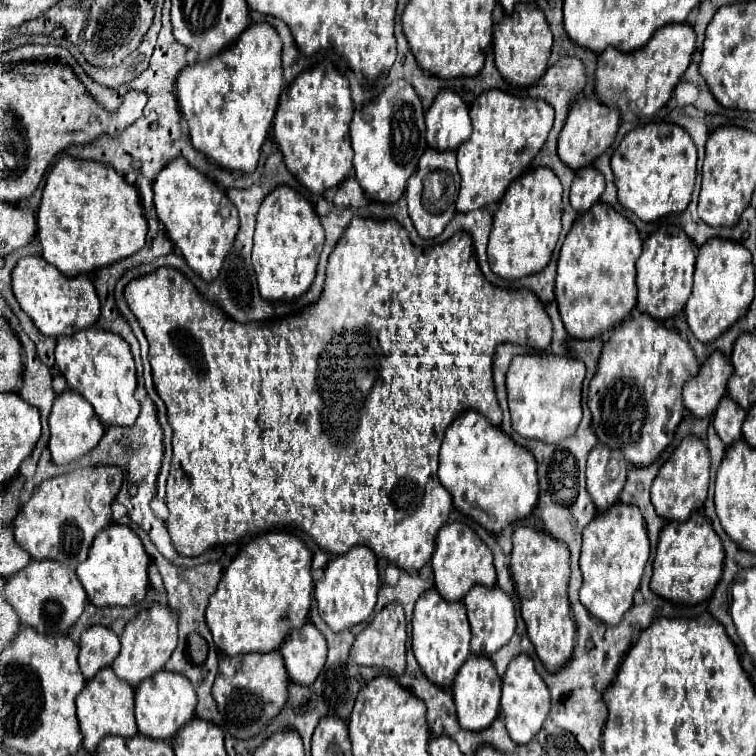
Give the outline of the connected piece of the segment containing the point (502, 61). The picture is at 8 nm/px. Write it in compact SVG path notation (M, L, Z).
M535 4L515 6L513 14L505 16L493 28L495 66L501 72L501 76L517 88L527 88L527 86L537 84L541 80L541 76L547 70L547 60L551 56L551 46L553 46L553 34L549 30L545 14Z

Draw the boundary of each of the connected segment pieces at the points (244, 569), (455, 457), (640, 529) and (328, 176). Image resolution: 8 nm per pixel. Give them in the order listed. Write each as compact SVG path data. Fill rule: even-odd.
M284 531L254 537L224 569L205 610L217 650L225 656L279 650L289 632L307 622L313 598L309 570L309 548L301 538Z
M473 410L457 416L445 430L439 452L439 480L453 496L453 506L491 534L501 534L507 524L527 518L539 500L533 454Z
M617 502L611 510L599 512L583 530L581 546L581 572L583 586L579 590L581 604L591 616L615 626L623 614L633 606L633 594L639 590L645 564L649 560L649 538L645 520L637 506Z
M329 60L305 70L283 92L275 114L275 140L283 152L287 170L311 192L325 192L339 186L353 170L353 150L349 140L349 122L353 118L353 100L349 82Z

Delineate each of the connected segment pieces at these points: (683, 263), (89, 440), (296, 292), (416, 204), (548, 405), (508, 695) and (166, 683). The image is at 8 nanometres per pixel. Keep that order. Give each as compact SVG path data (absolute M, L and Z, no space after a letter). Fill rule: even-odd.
M663 226L655 234L651 234L649 240L643 244L643 252L637 260L635 284L639 292L639 312L645 312L655 320L665 320L681 312L691 294L695 258L697 248L679 226Z
M65 390L63 394L55 398L53 410L49 416L49 430L51 430L49 452L55 464L69 464L81 458L83 454L93 450L99 444L101 436L105 434L105 426L99 422L97 414L93 412L93 406L81 394L75 394L73 390Z
M279 186L263 200L257 214L253 268L259 292L265 300L295 300L309 290L315 280L325 232L313 206L289 186Z
M427 148L421 156L415 174L411 174L405 190L409 216L413 220L413 226L417 228L421 238L435 238L443 232L447 222L455 214L455 200L459 194L459 172L457 172L457 160L455 152L441 152Z
M527 354L513 358L507 370L507 398L515 430L525 438L543 442L559 442L575 434L581 410L581 384L585 380L585 364L567 356Z
M523 654L519 658L513 658L503 678L503 694L501 694L501 718L505 720L509 736L517 744L527 744L541 730L547 714L549 714L549 688L537 674L533 660Z
M161 670L153 678L143 680L135 688L135 718L139 734L147 738L163 738L171 740L179 728L183 728L191 718L195 718L195 706L197 706L197 694L191 686L191 682L175 672Z

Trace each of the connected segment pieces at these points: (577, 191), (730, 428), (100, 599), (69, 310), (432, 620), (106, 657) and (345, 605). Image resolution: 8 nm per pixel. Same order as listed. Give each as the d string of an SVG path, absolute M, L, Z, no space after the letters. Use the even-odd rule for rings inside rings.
M585 166L575 172L575 182L571 186L571 206L577 212L587 212L599 202L605 190L605 178L593 166Z
M723 396L713 418L713 426L725 446L731 446L733 442L741 440L741 426L745 422L745 416L747 412L737 402Z
M113 522L107 526L107 530L101 530L95 536L87 560L77 566L77 578L95 606L133 606L139 604L147 594L149 564L151 558L145 552L139 536L129 526Z
M25 256L17 262L13 268L13 294L23 312L45 336L57 338L63 334L63 328L91 328L99 318L99 298L91 278L85 274L67 278L41 256Z
M427 590L417 600L411 622L413 622L411 646L423 674L431 684L439 688L451 688L453 678L459 672L459 666L463 666L463 662L469 656L471 632L463 602L445 602L443 598L439 598L437 590Z
M91 626L83 632L79 642L79 666L85 680L91 680L101 668L111 666L117 658L121 644L119 638L107 626Z
M353 546L347 554L333 558L323 572L323 578L315 584L315 600L317 610L323 622L333 632L343 632L369 620L373 614L373 606L377 602L379 592L379 574L377 574L377 558L367 550L367 546Z

